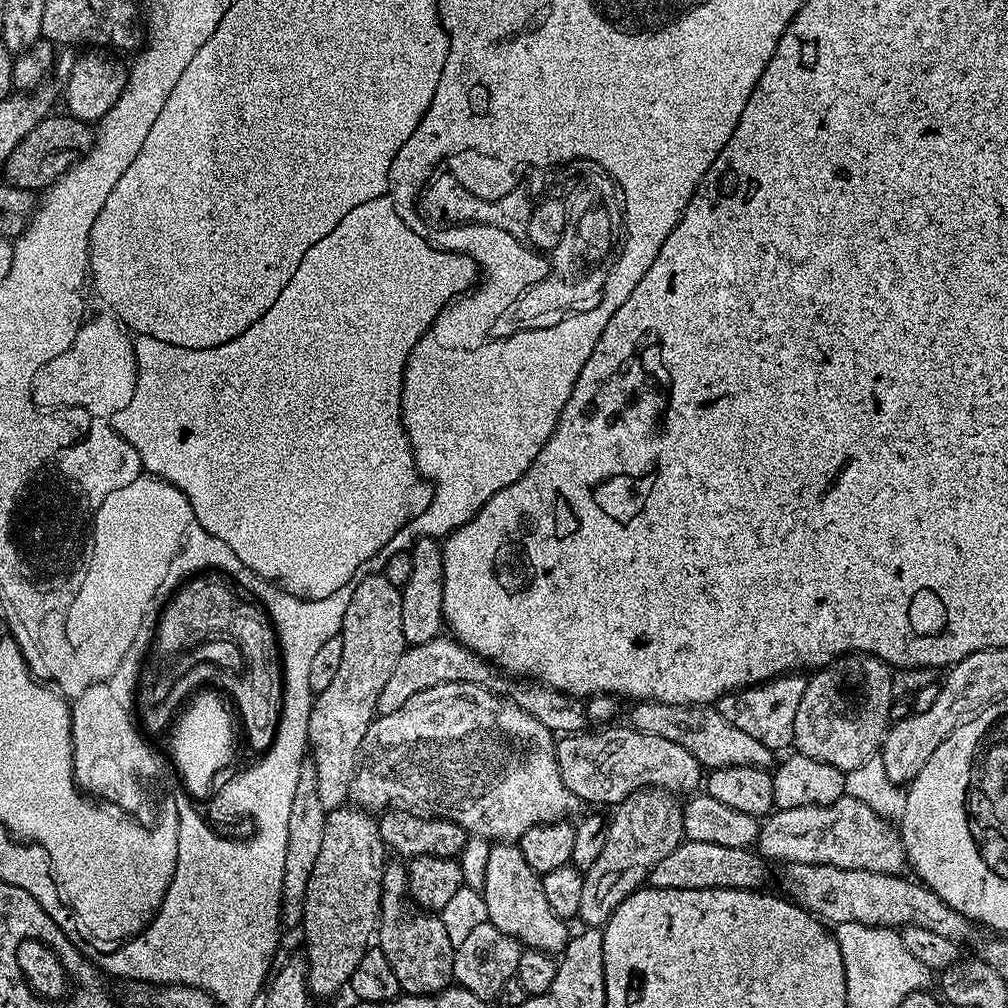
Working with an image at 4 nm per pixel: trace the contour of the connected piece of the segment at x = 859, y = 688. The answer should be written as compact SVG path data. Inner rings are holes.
M850 652L846 656L839 656L831 664L825 664L823 668L815 673L813 680L809 679L804 685L804 693L802 694L802 702L798 702L798 710L794 714L794 730L793 740L795 751L806 758L814 758L814 762L826 762L830 766L834 766L839 772L847 774L850 770L858 770L858 766L862 766L862 762L866 762L872 756L877 755L880 750L880 744L884 740L884 735L890 727L890 719L888 715L892 712L892 684L894 688L894 672L889 665L883 660L879 660L877 656L869 656L866 652Z

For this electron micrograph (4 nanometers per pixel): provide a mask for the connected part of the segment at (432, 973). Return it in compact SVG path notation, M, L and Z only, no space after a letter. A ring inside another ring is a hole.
M389 863L384 869L382 878L382 898L380 899L380 923L378 925L378 947L386 954L391 968L400 983L401 993L410 996L435 996L453 983L452 971L454 970L454 954L456 945L450 942L446 934L446 926L442 926L439 915L436 914L416 914L414 905L408 894L408 869L403 863Z

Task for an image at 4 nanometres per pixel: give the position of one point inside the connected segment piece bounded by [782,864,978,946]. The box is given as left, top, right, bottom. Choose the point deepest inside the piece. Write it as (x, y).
(834, 895)

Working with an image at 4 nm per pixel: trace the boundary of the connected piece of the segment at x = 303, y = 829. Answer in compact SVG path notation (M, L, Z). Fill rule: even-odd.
M305 762L298 774L298 786L294 786L294 803L290 806L290 838L286 848L286 874L282 876L282 898L280 914L285 925L299 925L304 919L304 895L306 882L318 862L318 850L322 846L322 830L326 830L328 812L318 796L318 774L316 765Z

